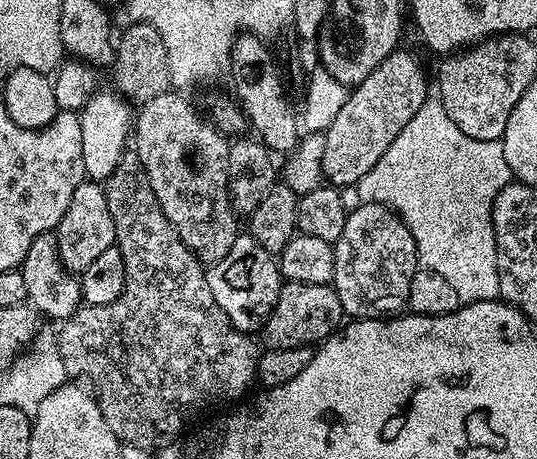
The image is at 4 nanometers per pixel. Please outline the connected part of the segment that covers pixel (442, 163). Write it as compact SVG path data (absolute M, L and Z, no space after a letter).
M430 98L356 186L362 202L382 204L401 215L415 238L418 265L440 274L459 294L462 304L474 304L501 295L493 203L499 190L512 180L501 141L467 138L451 122L445 103Z

